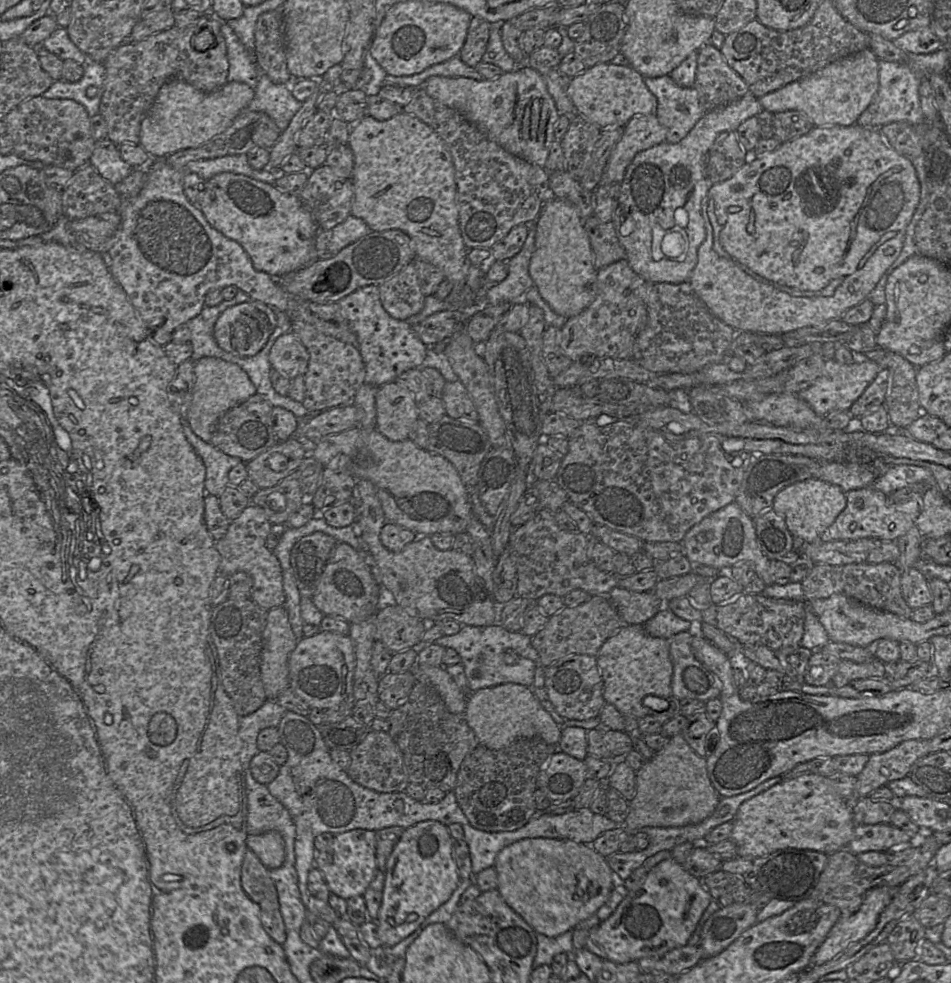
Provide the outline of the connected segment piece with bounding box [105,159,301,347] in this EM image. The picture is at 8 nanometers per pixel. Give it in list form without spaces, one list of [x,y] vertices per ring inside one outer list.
[[[151,159],[145,166],[148,169],[148,177],[142,189],[135,197],[129,199],[122,199],[118,213],[120,214],[121,222],[113,239],[113,243],[107,253],[105,254],[111,274],[116,281],[122,286],[127,294],[129,301],[134,306],[141,319],[144,321],[146,328],[152,340],[160,346],[165,346],[172,341],[172,334],[174,330],[192,318],[196,317],[205,307],[205,296],[213,289],[223,289],[226,286],[235,286],[239,290],[245,292],[252,300],[263,302],[270,307],[276,307],[284,311],[290,318],[292,310],[297,310],[299,305],[299,298],[294,294],[286,291],[278,281],[279,278],[274,278],[264,271],[258,271],[254,268],[252,260],[246,253],[244,248],[235,240],[227,238],[221,232],[213,228],[206,220],[200,208],[192,204],[183,190],[183,177],[186,169],[175,169],[171,167],[164,159]]]

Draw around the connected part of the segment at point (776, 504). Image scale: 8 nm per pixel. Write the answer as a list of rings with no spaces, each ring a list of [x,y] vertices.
[[[812,478],[783,488],[774,498],[771,509],[783,518],[792,536],[801,542],[821,541],[829,526],[846,508],[846,493],[837,485]]]

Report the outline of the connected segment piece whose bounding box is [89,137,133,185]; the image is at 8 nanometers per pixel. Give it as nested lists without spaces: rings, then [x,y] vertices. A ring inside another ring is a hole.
[[[108,137],[95,142],[89,164],[113,185],[121,182],[133,170],[133,167],[122,159],[118,146]]]

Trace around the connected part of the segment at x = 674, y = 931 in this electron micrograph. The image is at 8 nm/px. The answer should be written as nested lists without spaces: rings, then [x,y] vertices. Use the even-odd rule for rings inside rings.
[[[674,858],[664,860],[651,869],[642,886],[629,892],[615,912],[590,934],[586,949],[616,963],[662,956],[688,945],[712,899],[702,880],[691,875]]]

